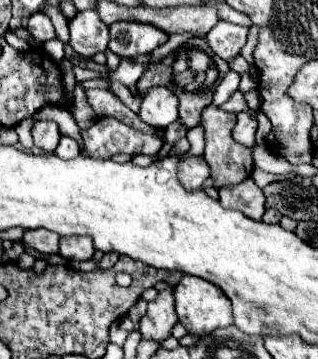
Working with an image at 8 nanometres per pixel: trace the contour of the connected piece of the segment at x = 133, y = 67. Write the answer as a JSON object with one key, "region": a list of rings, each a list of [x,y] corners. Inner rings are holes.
{"region":[[[121,59],[119,69],[113,71],[113,73],[108,75],[106,79],[121,81],[123,85],[129,87],[129,85],[133,85],[135,81],[139,81],[139,77],[143,75],[145,67],[147,67],[147,65],[143,65],[143,63],[131,63],[129,59]]]}

